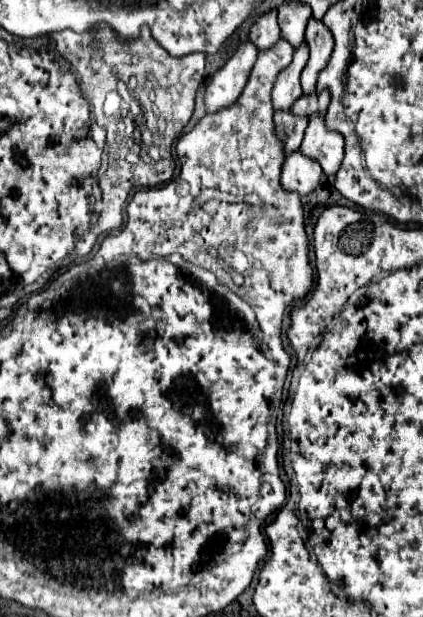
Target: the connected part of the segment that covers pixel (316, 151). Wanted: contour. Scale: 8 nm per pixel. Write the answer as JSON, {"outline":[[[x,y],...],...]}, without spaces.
{"outline":[[[325,115],[309,119],[305,139],[299,147],[307,157],[319,161],[325,175],[335,175],[343,161],[343,135],[325,127]]]}

